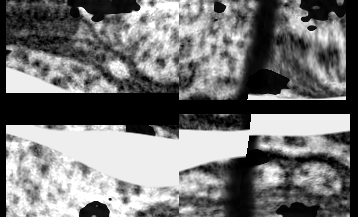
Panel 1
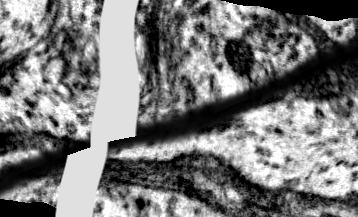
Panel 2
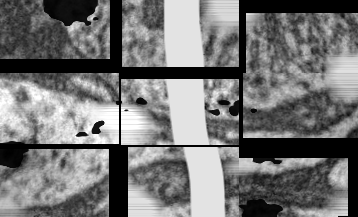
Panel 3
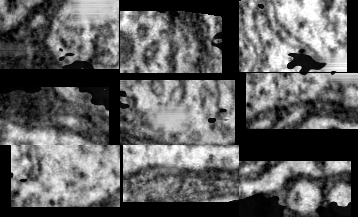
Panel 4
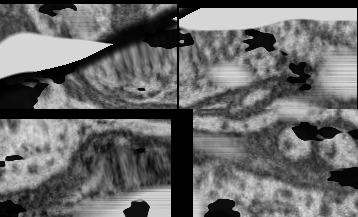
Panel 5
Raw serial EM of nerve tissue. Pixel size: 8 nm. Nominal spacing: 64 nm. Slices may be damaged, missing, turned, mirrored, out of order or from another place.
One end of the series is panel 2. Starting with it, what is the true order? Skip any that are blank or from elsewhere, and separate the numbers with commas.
2, 4, 3, 5, 1

